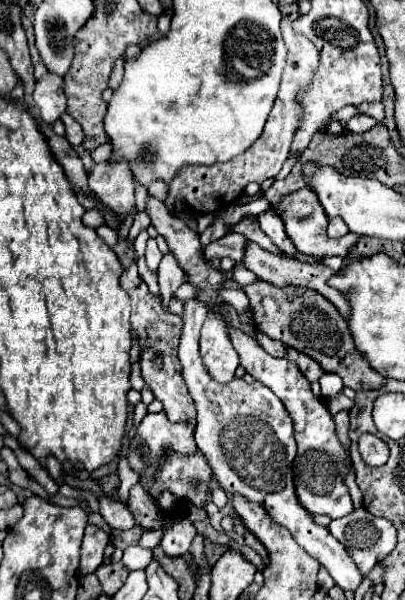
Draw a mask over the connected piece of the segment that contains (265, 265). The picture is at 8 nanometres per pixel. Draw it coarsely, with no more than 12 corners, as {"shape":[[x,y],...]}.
{"shape":[[254,242],[244,264],[274,286],[310,288],[348,318],[348,300],[328,286],[324,264],[292,262]]}

